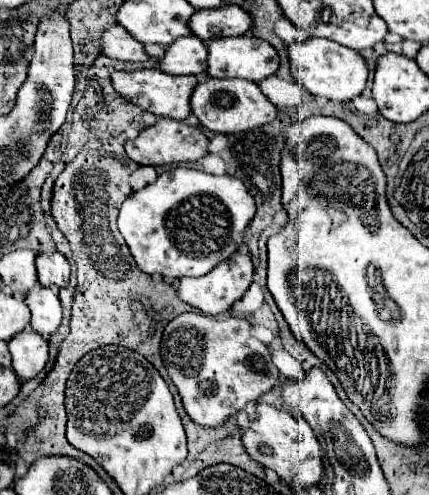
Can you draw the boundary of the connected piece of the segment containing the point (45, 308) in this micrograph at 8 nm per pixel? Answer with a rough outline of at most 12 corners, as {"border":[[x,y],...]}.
{"border":[[36,284],[30,326],[48,340],[62,322],[60,298]]}

